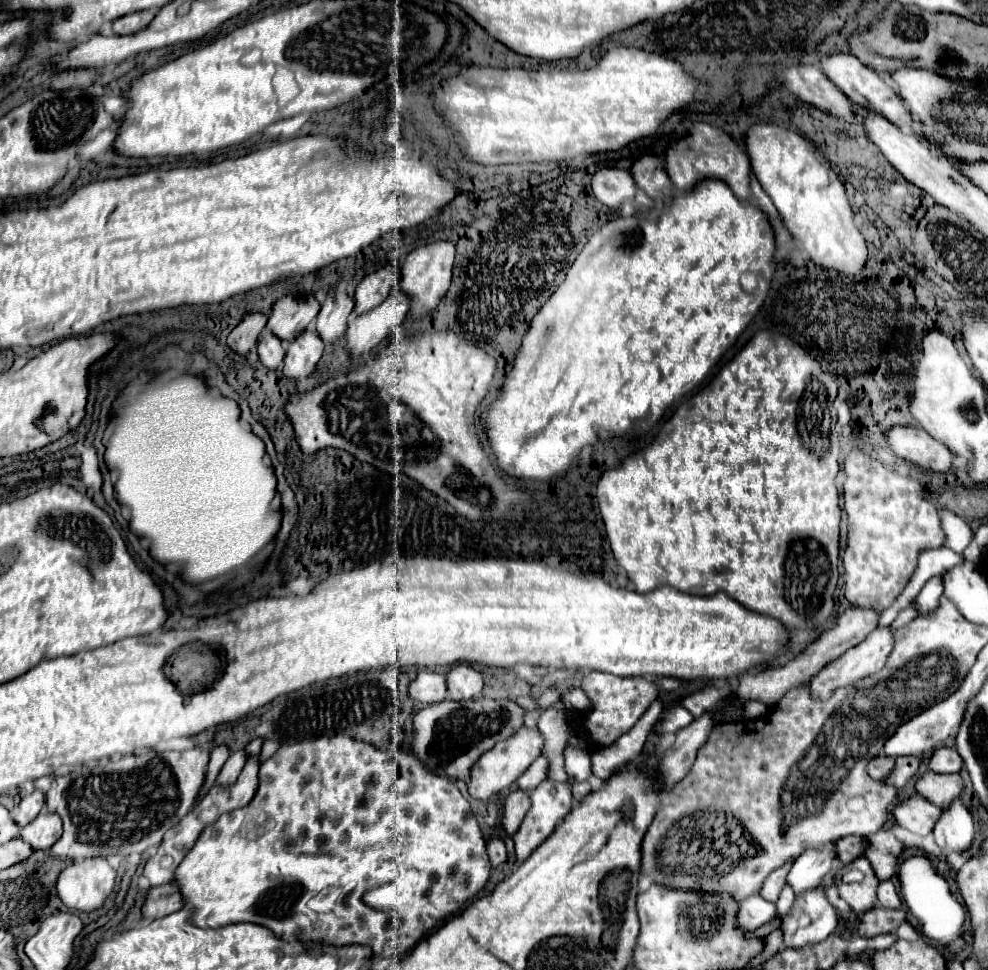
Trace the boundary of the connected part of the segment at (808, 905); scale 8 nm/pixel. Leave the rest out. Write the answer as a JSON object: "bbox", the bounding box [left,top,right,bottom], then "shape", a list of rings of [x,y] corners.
{"bbox":[781,887,839,949],"shape":[[[819,887],[811,893],[801,893],[787,917],[781,919],[783,945],[789,949],[801,949],[825,941],[839,923],[839,915],[827,899],[827,893]]]}

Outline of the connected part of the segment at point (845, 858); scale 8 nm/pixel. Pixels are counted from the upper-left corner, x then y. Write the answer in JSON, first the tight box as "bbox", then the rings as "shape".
{"bbox":[835,837,865,865],"shape":[[[843,837],[839,841],[835,841],[835,859],[841,861],[843,865],[851,863],[855,857],[863,855],[863,845],[865,845],[865,839],[863,837]]]}

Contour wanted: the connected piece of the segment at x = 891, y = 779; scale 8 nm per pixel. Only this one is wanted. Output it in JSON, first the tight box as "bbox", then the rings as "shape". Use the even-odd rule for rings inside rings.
{"bbox":[885,757,921,789],"shape":[[[897,757],[895,769],[885,779],[885,785],[893,785],[893,787],[901,789],[917,773],[919,763],[921,763],[921,757]]]}

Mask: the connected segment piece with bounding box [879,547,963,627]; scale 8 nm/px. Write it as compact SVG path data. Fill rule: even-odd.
M947 547L921 551L919 553L919 563L917 563L917 569L915 569L911 581L907 583L905 591L895 599L895 603L881 613L879 627L891 625L893 619L899 615L899 611L903 611L909 605L911 597L915 597L915 593L919 593L919 589L925 585L925 581L929 581L935 575L941 575L941 573L951 571L959 563L963 563L963 557L959 553L947 549Z

